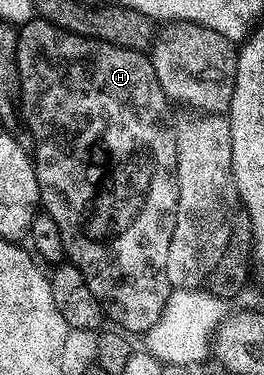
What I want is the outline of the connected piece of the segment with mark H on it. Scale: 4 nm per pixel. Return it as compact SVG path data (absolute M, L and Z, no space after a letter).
M42 17L22 24L18 32L21 119L35 138L33 162L42 210L57 221L64 256L81 269L81 277L103 306L104 316L124 332L146 332L165 309L173 290L169 273L165 273L179 196L172 104L157 81L150 58L142 51L89 39L55 27Z

